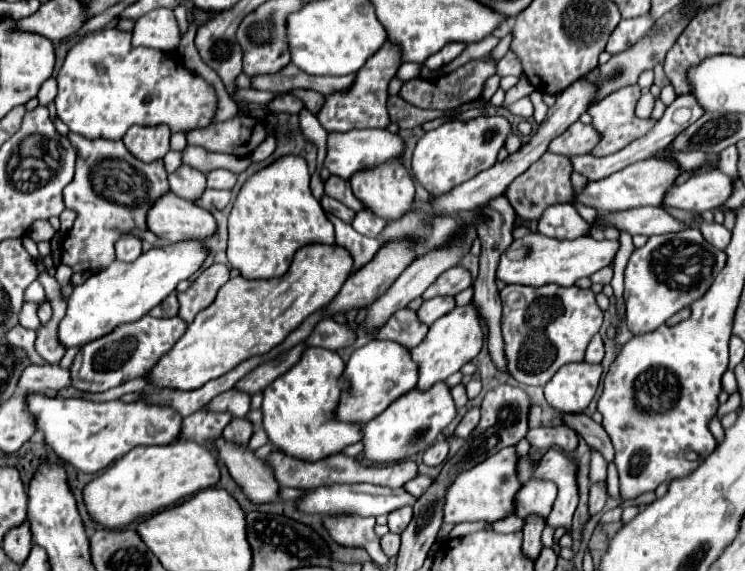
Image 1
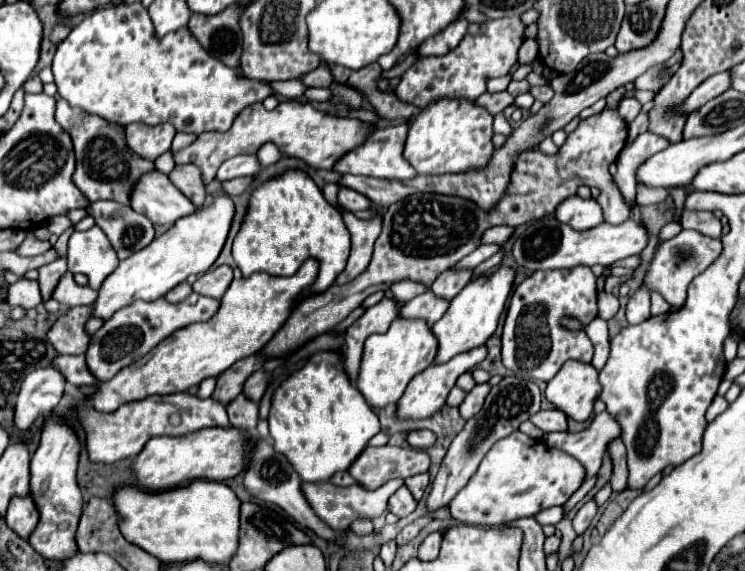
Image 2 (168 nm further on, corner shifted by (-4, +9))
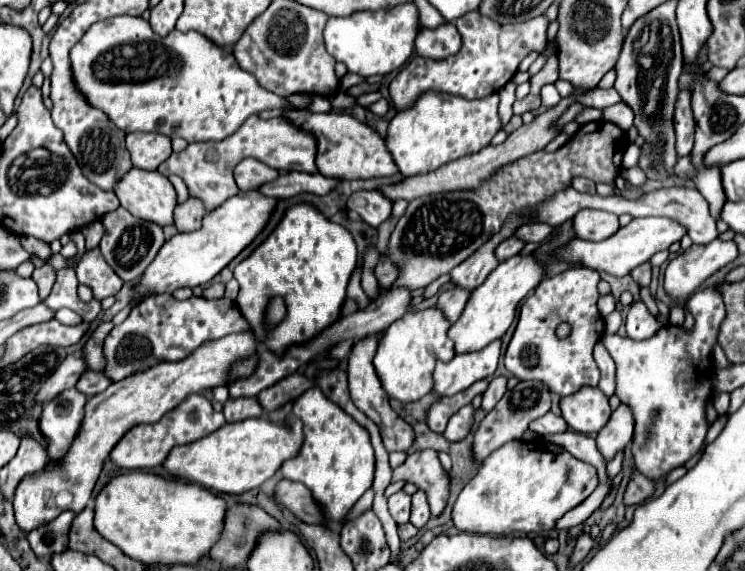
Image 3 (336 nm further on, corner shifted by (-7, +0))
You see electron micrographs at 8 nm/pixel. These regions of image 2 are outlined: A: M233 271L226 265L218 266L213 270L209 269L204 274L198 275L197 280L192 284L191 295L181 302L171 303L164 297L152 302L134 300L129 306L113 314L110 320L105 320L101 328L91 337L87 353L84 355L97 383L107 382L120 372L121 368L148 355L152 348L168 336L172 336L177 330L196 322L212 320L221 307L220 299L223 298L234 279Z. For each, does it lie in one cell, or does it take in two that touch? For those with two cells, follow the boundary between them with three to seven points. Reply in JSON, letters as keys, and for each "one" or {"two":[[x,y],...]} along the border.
{"A":{"two":[[192,292],[206,295],[219,299]]}}

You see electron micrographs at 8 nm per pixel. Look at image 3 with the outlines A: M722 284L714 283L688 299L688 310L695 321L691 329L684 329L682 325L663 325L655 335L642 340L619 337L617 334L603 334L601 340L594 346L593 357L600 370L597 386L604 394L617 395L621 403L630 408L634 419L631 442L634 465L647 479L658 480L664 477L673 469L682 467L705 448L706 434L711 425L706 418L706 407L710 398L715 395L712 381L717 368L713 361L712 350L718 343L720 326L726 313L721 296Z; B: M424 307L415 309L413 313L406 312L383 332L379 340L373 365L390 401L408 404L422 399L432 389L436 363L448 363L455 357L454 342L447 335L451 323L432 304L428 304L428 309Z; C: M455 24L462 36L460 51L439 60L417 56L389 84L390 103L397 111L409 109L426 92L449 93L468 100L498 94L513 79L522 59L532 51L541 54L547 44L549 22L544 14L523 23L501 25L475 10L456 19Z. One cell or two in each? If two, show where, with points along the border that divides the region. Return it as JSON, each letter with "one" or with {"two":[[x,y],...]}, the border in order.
{"A":{"two":[[602,339],[614,363],[613,393]]},"B":"one","C":"one"}

